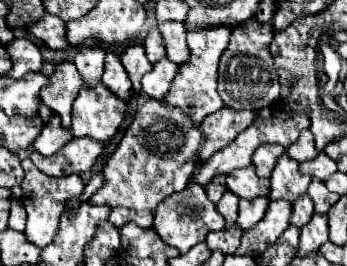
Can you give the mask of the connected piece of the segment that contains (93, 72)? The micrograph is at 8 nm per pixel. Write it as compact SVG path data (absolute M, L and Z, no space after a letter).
M84 47L74 57L74 65L78 73L82 75L84 83L88 87L96 87L100 83L102 71L104 71L104 49L100 47Z

